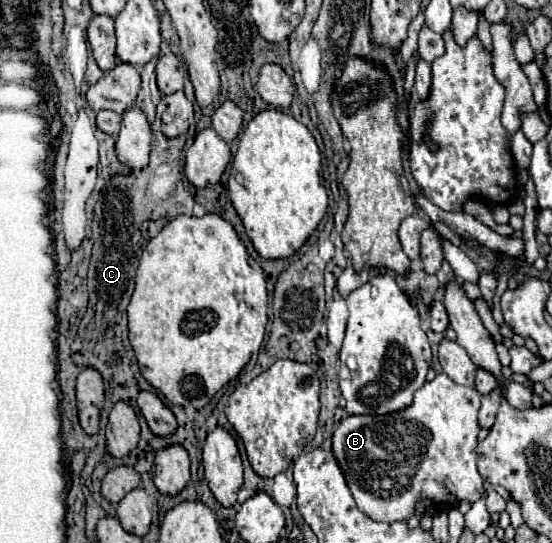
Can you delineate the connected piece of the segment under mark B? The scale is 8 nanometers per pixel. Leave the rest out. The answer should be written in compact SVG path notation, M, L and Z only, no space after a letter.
M442 372L432 382L426 382L420 390L416 390L412 406L400 412L386 416L342 418L334 428L332 450L346 476L346 482L352 490L358 508L374 520L396 522L410 518L416 500L424 496L432 504L480 500L482 476L476 470L476 436L480 432L478 410L480 410L480 394L470 386L456 384Z

